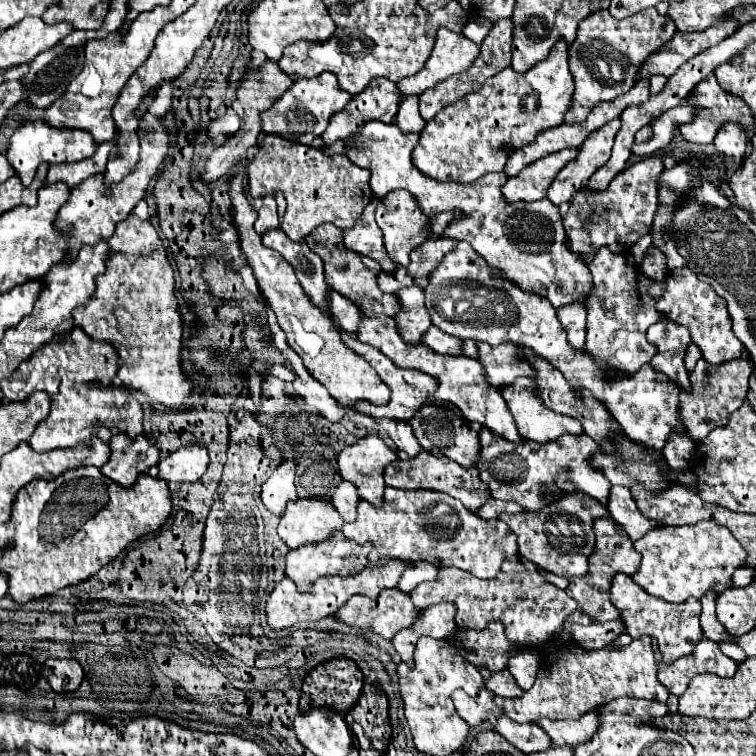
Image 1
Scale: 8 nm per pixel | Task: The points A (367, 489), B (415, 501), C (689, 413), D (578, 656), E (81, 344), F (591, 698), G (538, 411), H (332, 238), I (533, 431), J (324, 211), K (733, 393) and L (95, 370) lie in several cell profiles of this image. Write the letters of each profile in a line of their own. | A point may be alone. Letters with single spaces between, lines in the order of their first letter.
A
B
C K
D F
E L
G I
H
J

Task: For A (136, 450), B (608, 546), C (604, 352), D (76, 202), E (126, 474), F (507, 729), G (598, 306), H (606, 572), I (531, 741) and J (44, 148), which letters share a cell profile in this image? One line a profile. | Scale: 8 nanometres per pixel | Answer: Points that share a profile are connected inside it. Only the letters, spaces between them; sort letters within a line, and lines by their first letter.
A E
B H
C G
D
F I
J

